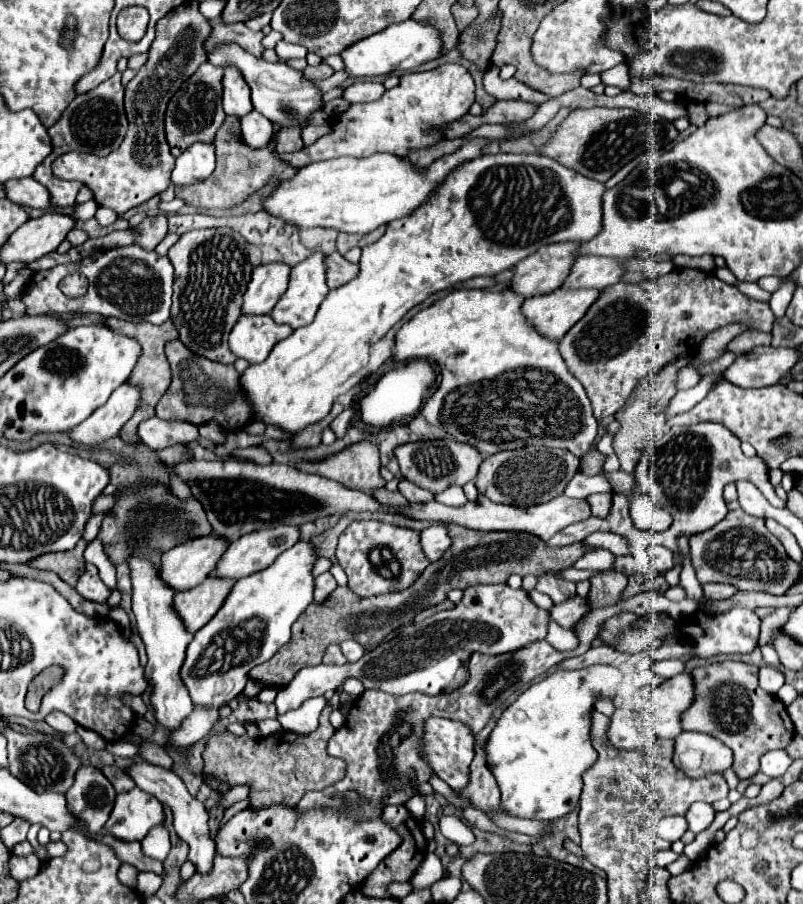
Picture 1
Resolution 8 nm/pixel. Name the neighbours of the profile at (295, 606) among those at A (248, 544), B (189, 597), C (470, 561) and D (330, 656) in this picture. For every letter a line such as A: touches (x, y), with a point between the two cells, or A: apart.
A: touches (270, 564)
B: touches (217, 611)
C: touches (283, 645)
D: apart

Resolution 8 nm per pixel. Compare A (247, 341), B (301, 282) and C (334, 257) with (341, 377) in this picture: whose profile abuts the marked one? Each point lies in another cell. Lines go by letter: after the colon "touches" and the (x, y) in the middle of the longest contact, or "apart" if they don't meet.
A: touches (273, 348)
B: touches (315, 313)
C: touches (347, 281)

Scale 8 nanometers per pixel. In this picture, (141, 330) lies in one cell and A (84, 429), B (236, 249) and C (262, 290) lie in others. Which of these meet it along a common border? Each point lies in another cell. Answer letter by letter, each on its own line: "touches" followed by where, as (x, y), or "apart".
A: touches (137, 403)
B: touches (174, 327)
C: apart

